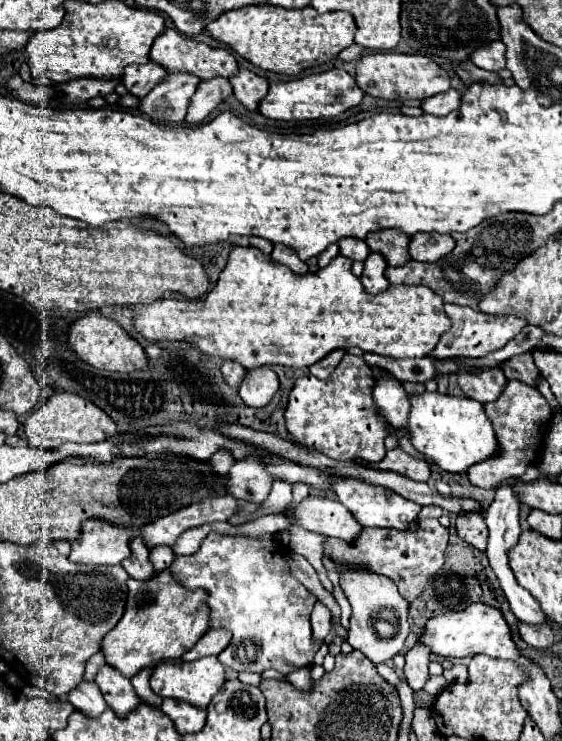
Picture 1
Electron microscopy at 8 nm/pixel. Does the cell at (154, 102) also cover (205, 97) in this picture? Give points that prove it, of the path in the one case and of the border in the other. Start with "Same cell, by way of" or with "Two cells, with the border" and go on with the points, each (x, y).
Two cells, with the border (185, 122), (185, 117), (187, 116), (187, 111), (189, 110), (191, 99), (195, 96), (200, 80)

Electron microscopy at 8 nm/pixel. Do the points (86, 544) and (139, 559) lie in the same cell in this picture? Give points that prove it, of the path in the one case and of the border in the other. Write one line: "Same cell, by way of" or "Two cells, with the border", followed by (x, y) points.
Two cells, with the border (121, 564), (131, 554), (130, 540), (133, 537), (140, 536)

